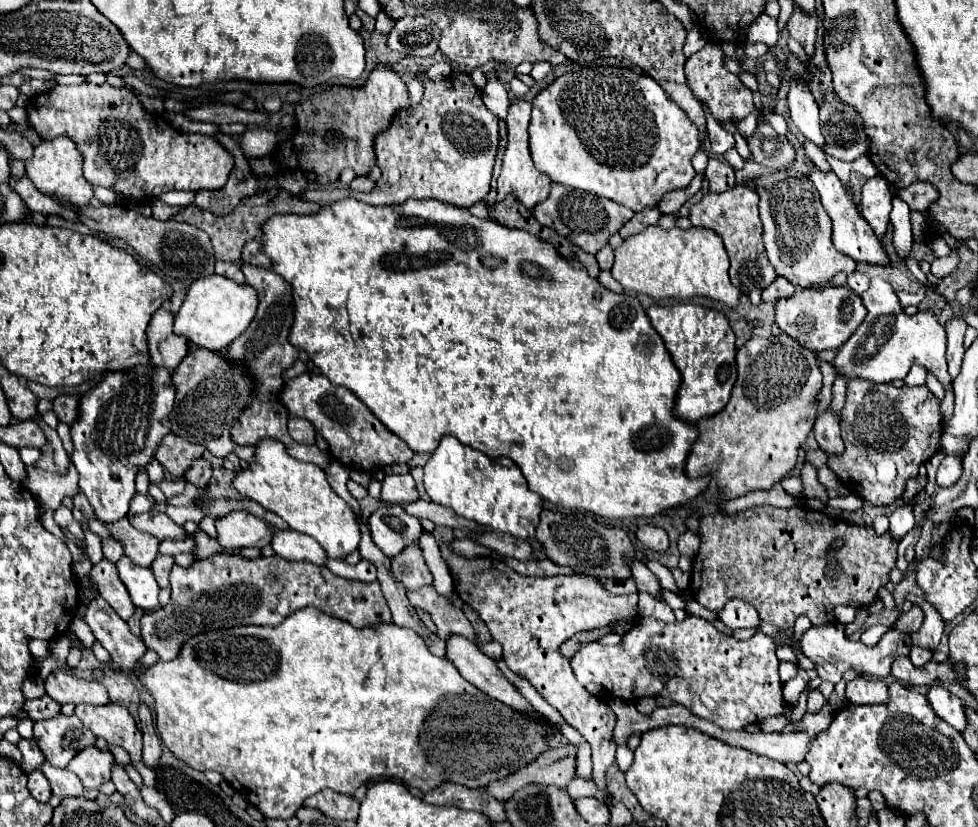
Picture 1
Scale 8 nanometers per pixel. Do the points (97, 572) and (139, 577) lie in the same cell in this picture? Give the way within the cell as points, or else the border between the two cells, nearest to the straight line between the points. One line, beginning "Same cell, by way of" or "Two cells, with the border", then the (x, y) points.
Two cells, with the border (115, 563), (120, 580), (124, 583), (125, 589), (128, 591), (129, 597), (132, 599), (135, 609)

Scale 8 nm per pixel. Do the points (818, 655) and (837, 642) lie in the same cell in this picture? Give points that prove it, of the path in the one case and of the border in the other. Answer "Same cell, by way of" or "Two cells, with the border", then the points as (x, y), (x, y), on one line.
Same cell, by way of (829, 643)

